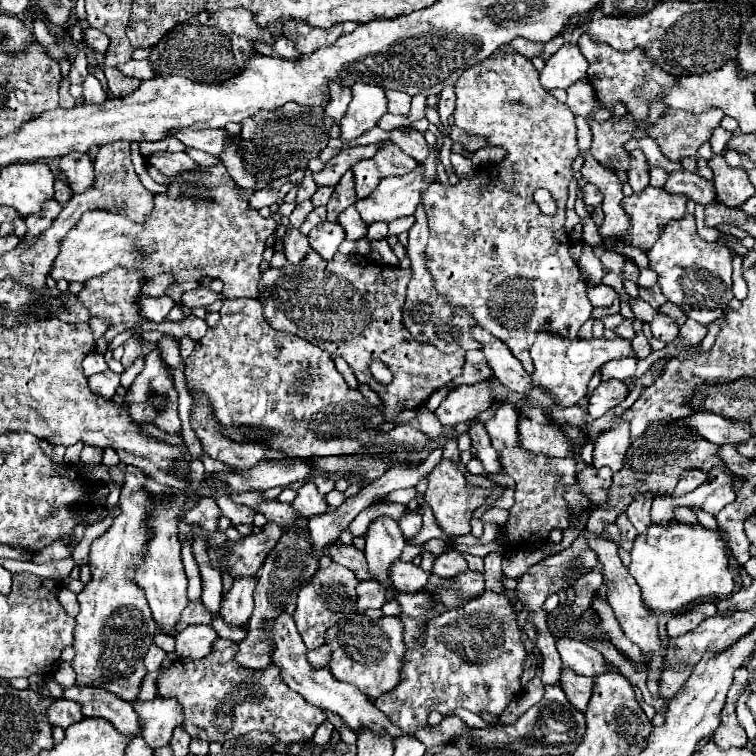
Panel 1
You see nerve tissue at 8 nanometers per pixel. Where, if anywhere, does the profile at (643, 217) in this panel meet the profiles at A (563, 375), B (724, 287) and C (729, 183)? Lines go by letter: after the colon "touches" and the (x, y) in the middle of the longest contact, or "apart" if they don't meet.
A: apart
B: touches (660, 228)
C: apart

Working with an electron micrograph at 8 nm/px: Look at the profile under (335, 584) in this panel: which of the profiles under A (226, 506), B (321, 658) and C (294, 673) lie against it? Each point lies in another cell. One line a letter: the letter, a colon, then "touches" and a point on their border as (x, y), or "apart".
A: apart
B: touches (316, 647)
C: touches (299, 634)

